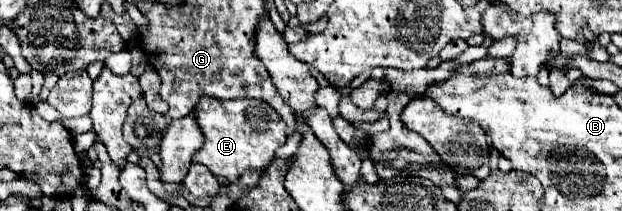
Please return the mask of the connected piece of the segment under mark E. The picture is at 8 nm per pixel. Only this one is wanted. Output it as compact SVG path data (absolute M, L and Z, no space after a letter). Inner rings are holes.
M201 96L197 106L193 108L193 116L205 136L205 142L199 152L195 152L193 162L207 166L211 174L227 182L239 180L241 172L245 170L265 168L273 160L275 150L285 144L287 126L269 104L257 100L257 114L251 112L251 106L253 102L245 98L219 100L211 96Z

